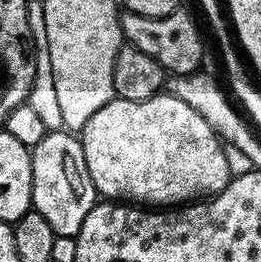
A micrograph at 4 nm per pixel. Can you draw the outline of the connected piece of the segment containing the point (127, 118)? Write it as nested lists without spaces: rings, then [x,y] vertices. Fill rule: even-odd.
[[[168,92],[157,93],[149,100],[141,100],[140,102],[125,100],[124,98],[112,98],[109,104],[105,104],[105,108],[97,108],[97,112],[93,112],[93,116],[89,116],[89,120],[83,125],[81,131],[81,141],[85,152],[85,164],[89,168],[89,176],[95,185],[96,195],[107,200],[118,200],[123,204],[146,204],[151,208],[174,208],[180,204],[190,204],[196,200],[209,198],[225,189],[232,179],[228,161],[225,160],[223,142],[219,135],[215,134],[213,128],[193,108]]]

